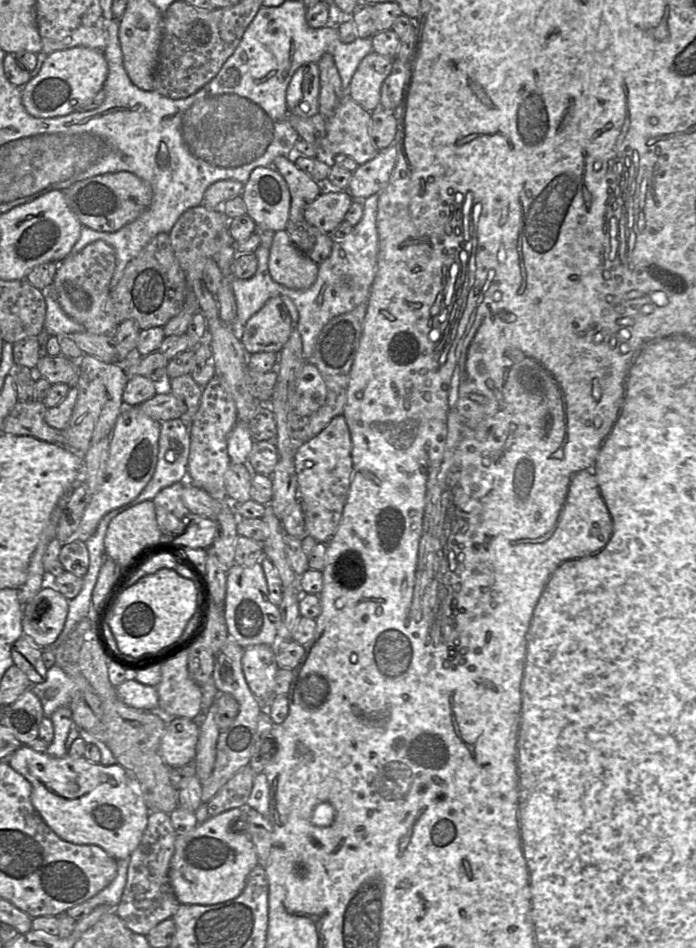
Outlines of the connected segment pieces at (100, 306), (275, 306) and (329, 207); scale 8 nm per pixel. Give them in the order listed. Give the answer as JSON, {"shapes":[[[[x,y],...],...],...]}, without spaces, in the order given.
{"shapes":[[[[97,240],[75,255],[69,255],[58,264],[52,289],[63,311],[82,324],[85,332],[114,336],[119,324],[111,299],[110,281],[116,266],[114,248],[105,241]]],[[[275,296],[239,330],[239,339],[248,355],[259,352],[279,354],[293,329],[287,307],[281,296]]],[[[323,187],[323,193],[305,207],[304,218],[310,225],[330,233],[344,221],[352,201],[346,190]]]]}

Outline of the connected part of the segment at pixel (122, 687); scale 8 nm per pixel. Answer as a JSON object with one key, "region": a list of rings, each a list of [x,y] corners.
{"region":[[[130,677],[116,687],[116,692],[119,699],[130,707],[159,712],[156,687],[141,684]]]}

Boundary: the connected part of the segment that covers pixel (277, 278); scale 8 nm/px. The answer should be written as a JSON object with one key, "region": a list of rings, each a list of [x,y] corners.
{"region":[[[286,230],[274,234],[268,267],[275,282],[294,290],[308,289],[318,275],[318,264],[295,247]]]}

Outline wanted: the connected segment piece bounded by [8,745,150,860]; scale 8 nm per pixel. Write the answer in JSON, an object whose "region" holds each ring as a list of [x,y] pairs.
{"region":[[[25,745],[16,750],[8,764],[31,784],[33,807],[61,839],[78,845],[97,845],[116,860],[129,858],[137,848],[150,811],[119,764],[102,765],[83,756],[56,758]]]}

